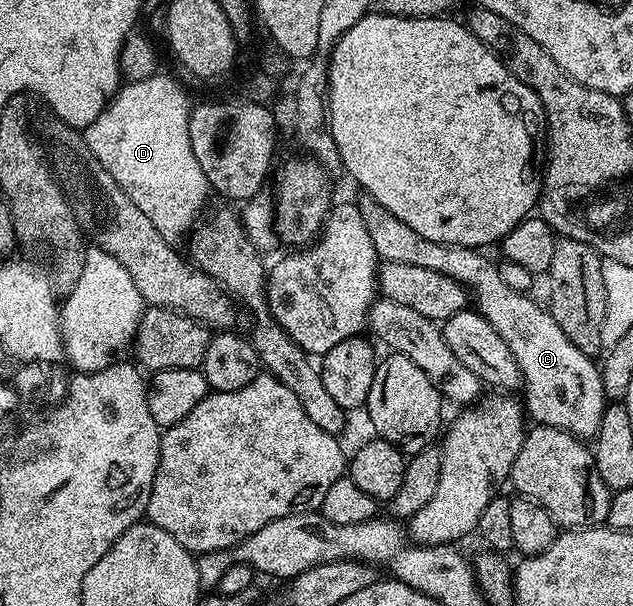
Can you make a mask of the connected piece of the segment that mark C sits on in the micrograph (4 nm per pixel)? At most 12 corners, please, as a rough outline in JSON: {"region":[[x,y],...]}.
{"region":[[369,196],[381,261],[438,270],[518,362],[529,421],[595,437],[597,361],[483,251],[430,242]]}

